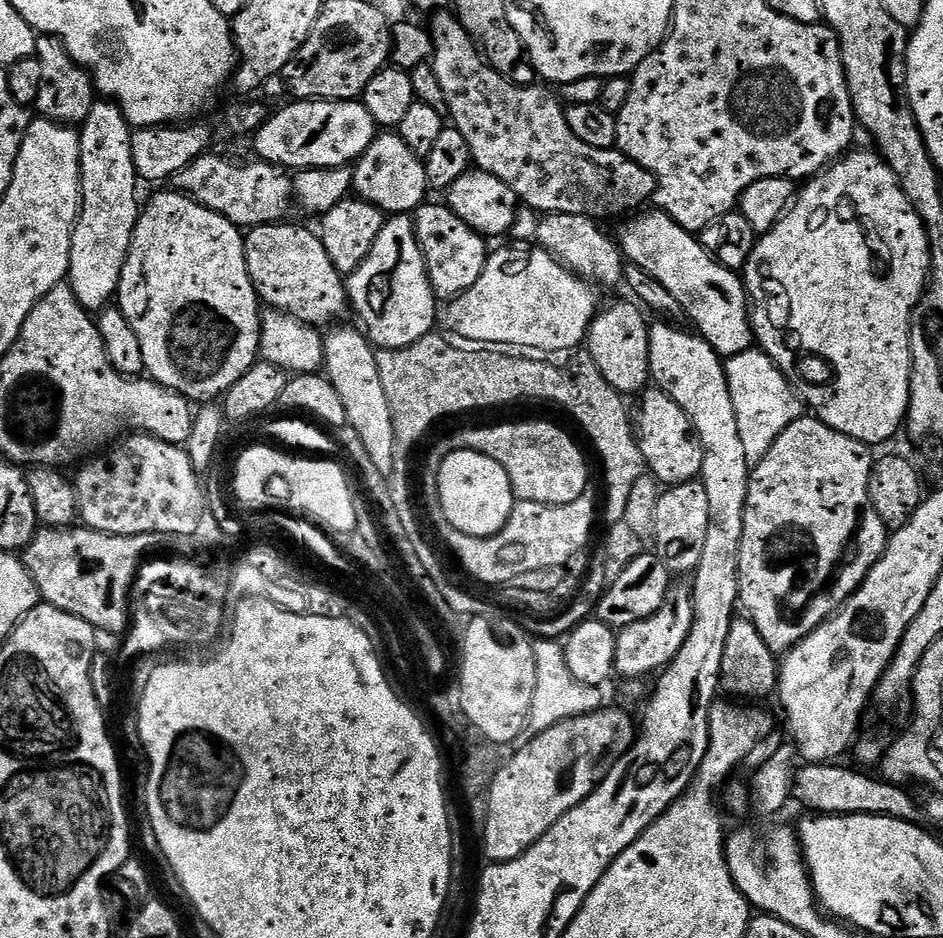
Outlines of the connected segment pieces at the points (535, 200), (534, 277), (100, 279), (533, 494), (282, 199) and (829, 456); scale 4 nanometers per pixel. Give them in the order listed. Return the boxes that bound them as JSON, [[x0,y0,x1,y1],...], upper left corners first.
[[430,10,656,220],[442,247,601,353],[66,98,142,314],[428,420,588,506],[171,155,293,230],[738,414,890,654]]

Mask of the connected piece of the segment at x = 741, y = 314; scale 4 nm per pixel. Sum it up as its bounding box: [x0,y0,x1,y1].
[618,210,754,345]

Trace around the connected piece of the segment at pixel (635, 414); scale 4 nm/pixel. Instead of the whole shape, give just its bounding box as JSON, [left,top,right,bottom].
[630,386,702,486]

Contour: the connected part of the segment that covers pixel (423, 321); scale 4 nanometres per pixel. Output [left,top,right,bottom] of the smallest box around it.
[346,214,438,349]

